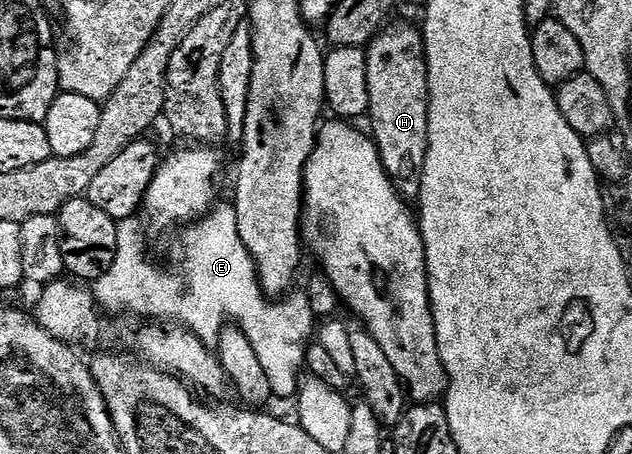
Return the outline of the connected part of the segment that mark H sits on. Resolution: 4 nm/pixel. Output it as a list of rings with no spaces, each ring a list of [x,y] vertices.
[[[399,22],[388,24],[379,31],[379,35],[372,40],[365,50],[367,56],[367,83],[369,84],[369,108],[367,114],[371,118],[370,137],[376,146],[379,147],[379,155],[381,156],[381,164],[385,168],[385,172],[389,176],[389,180],[393,184],[393,188],[400,196],[408,200],[418,199],[421,192],[421,172],[425,168],[425,156],[429,148],[429,104],[427,103],[427,56],[423,53],[423,36],[418,25],[410,26],[407,22]]]

